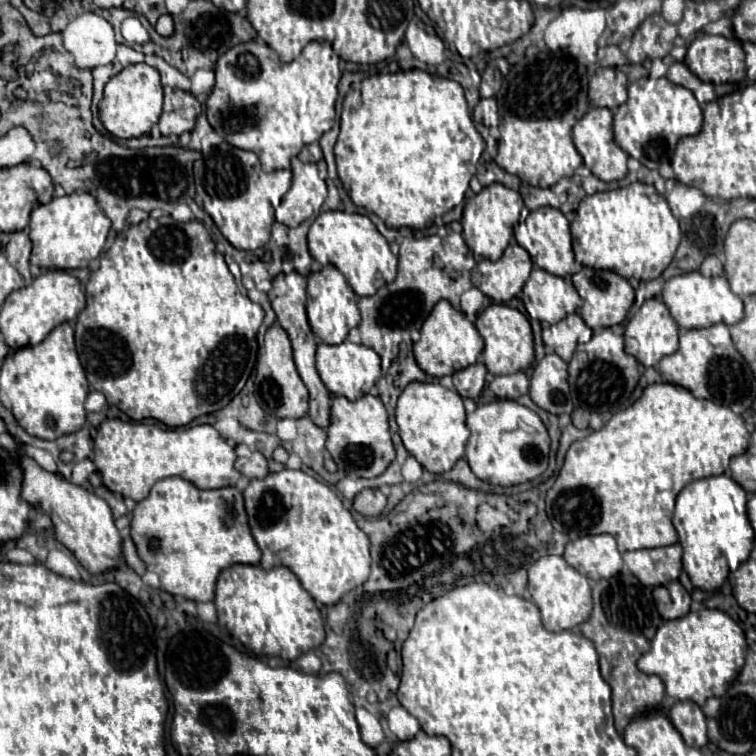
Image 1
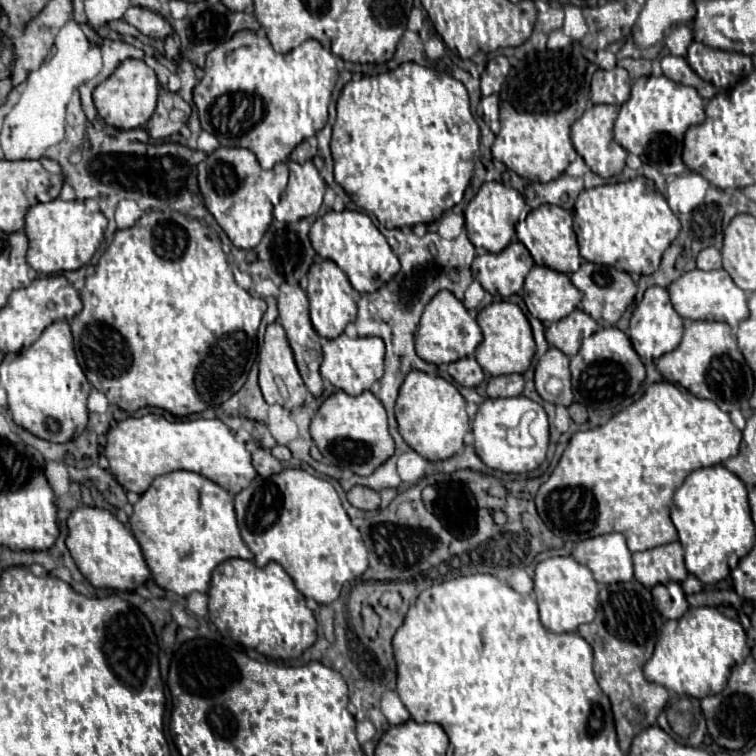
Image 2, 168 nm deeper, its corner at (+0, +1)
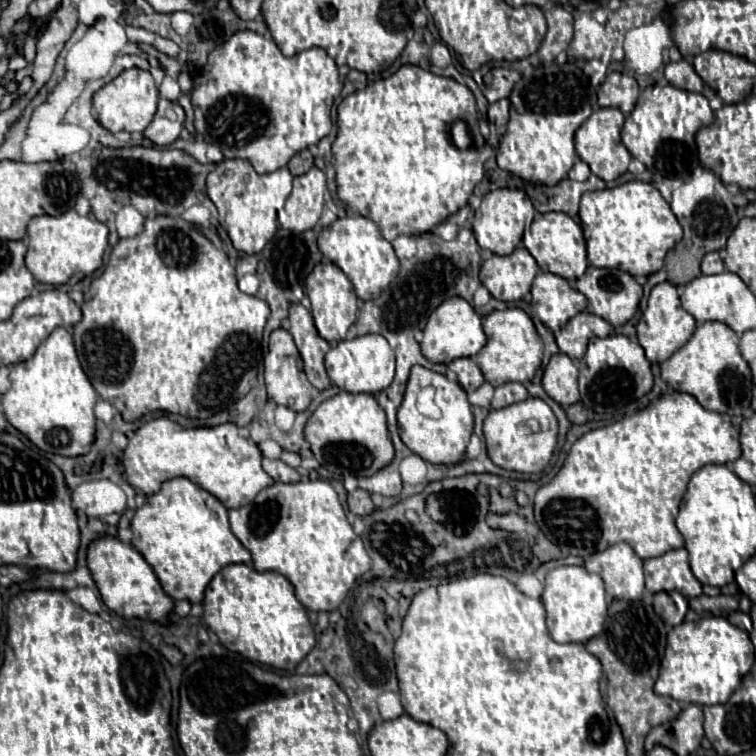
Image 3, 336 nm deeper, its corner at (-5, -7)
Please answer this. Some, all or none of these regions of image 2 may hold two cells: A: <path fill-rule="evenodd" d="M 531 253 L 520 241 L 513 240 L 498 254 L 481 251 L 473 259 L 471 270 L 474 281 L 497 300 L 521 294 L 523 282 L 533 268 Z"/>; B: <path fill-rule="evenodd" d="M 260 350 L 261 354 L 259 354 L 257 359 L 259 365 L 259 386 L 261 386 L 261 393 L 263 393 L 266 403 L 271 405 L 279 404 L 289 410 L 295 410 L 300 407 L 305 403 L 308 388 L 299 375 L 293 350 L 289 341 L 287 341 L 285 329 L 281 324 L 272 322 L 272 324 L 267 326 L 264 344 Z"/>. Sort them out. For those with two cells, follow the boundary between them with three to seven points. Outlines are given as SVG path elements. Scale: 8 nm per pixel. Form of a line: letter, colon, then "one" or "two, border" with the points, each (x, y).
A: one
B: one

